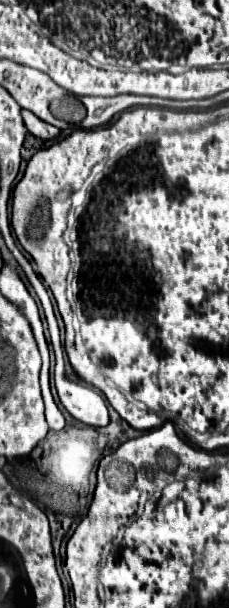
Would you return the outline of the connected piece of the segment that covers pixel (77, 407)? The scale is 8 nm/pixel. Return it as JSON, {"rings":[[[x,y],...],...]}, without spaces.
{"rings":[[[56,381],[60,391],[60,403],[64,409],[84,425],[90,427],[106,427],[110,423],[108,407],[100,393],[92,387],[76,381]]]}

